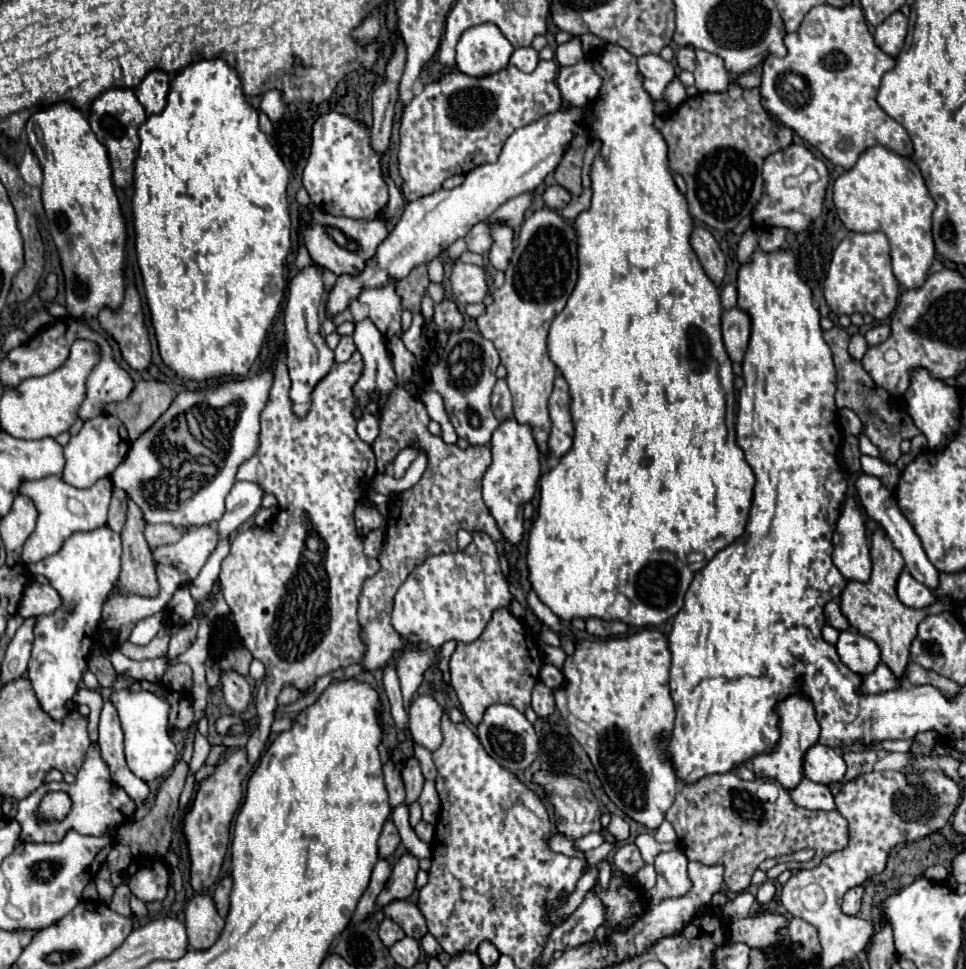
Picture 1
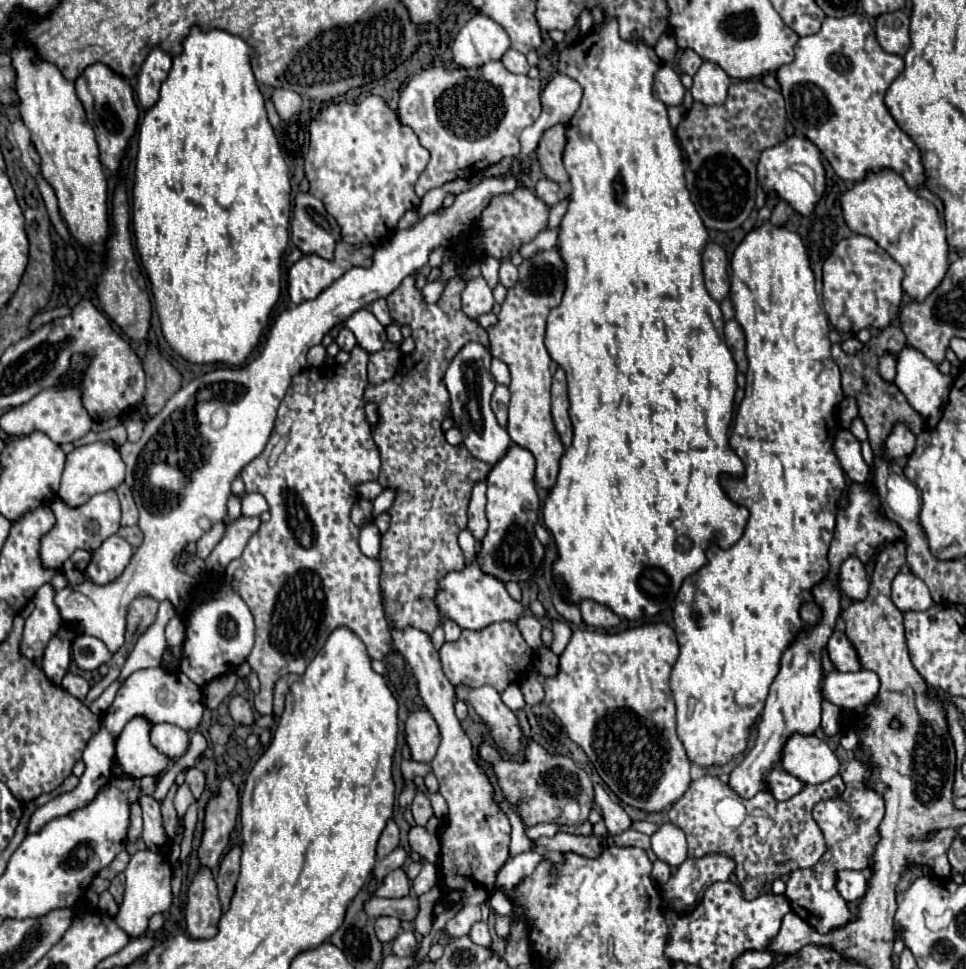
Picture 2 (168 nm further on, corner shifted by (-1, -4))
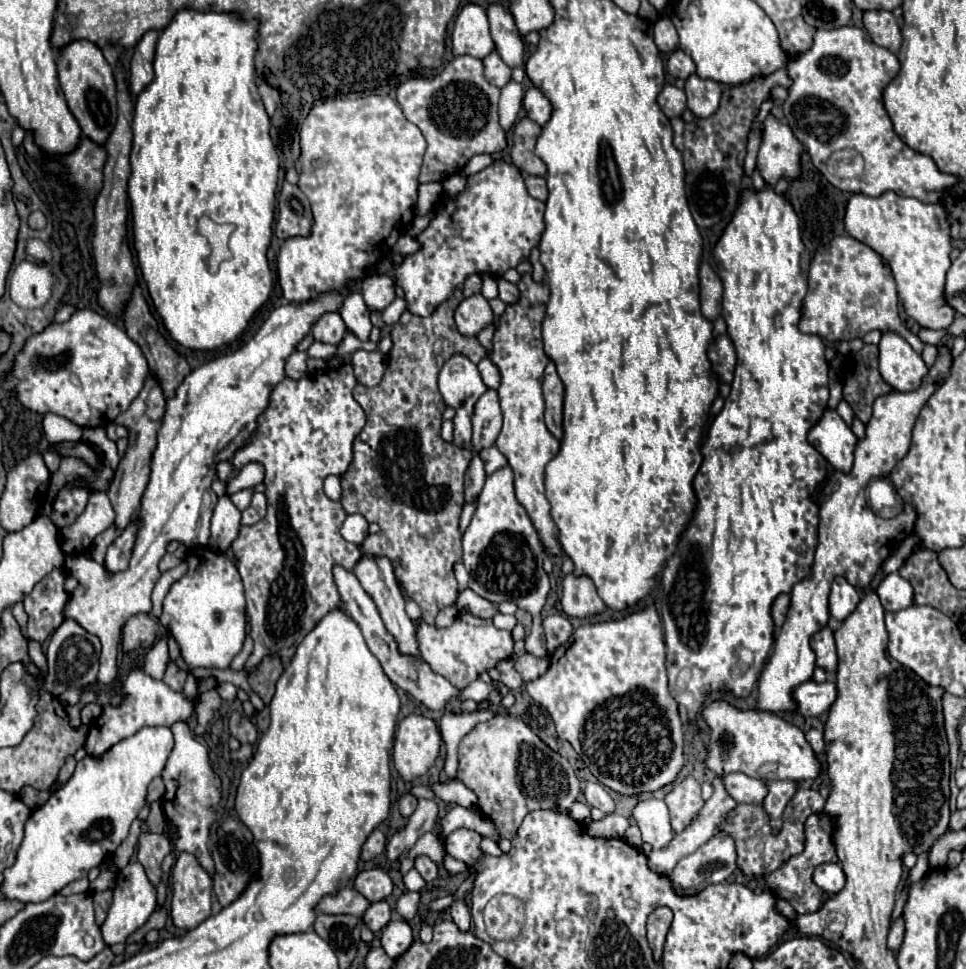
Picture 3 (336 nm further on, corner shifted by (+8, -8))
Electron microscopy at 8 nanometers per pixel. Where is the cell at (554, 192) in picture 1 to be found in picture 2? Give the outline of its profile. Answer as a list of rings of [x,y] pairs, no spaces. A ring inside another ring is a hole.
[[[548,178],[538,180],[534,190],[536,190],[536,194],[538,194],[538,196],[540,196],[540,198],[542,198],[546,204],[550,204],[550,206],[554,206],[556,202],[560,202],[560,200],[564,198],[560,184],[556,184],[556,182],[548,180]]]

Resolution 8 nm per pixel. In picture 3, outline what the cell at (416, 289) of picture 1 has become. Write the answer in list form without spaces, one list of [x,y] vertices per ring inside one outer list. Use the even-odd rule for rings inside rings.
[[[461,288],[453,292],[445,304],[437,306],[433,316],[421,318],[411,312],[403,312],[399,322],[391,328],[393,348],[389,352],[389,364],[383,380],[373,386],[355,386],[353,398],[361,404],[367,414],[367,424],[353,444],[353,462],[347,474],[341,478],[343,498],[341,504],[347,512],[359,512],[369,522],[379,524],[377,536],[367,536],[361,544],[363,552],[373,558],[389,558],[395,570],[395,578],[401,584],[407,598],[415,600],[427,624],[433,624],[439,610],[453,606],[457,598],[457,580],[453,574],[453,564],[461,560],[461,536],[459,536],[459,514],[463,510],[463,476],[469,468],[473,454],[469,450],[457,448],[455,444],[441,440],[441,422],[445,412],[445,402],[437,388],[437,374],[441,366],[453,354],[465,354],[471,360],[483,360],[487,350],[473,336],[463,336],[453,320],[457,304],[463,300]]]

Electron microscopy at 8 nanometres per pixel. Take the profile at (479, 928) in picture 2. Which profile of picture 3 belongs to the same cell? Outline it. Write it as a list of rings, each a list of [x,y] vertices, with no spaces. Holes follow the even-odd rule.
[[[455,902],[451,908],[451,918],[457,924],[457,928],[461,928],[461,932],[469,932],[471,930],[471,912],[467,908],[465,902]]]

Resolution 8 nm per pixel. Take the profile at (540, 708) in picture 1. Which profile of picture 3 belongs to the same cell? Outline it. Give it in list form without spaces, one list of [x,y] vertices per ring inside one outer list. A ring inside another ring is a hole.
[[[503,660],[503,662],[499,662],[497,664],[497,668],[501,670],[501,682],[509,688],[509,690],[513,690],[513,692],[523,692],[523,680],[521,680],[521,676],[513,670],[513,660]]]

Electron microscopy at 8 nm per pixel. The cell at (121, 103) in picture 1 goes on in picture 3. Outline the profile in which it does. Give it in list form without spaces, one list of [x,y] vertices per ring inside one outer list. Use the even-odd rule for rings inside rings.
[[[75,40],[59,52],[57,72],[61,90],[67,98],[71,114],[81,126],[81,132],[95,144],[105,144],[109,130],[117,122],[117,84],[103,52],[89,40]]]

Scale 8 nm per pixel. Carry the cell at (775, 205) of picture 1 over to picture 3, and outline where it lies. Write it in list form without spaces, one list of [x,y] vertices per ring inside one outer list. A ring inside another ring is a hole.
[[[773,116],[763,122],[763,142],[757,154],[757,170],[767,184],[775,184],[781,178],[801,178],[801,154],[803,144],[793,136],[787,124],[781,124]]]

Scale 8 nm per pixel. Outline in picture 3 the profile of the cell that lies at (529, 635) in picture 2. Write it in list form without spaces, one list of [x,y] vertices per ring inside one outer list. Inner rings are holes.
[[[497,614],[493,618],[493,624],[501,630],[513,630],[517,626],[517,618],[515,616],[507,616],[507,614]]]

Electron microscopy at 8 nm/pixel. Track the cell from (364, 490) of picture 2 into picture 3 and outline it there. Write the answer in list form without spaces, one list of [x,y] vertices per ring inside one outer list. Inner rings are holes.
[[[329,476],[325,480],[325,494],[331,500],[339,500],[341,498],[341,478],[339,476]]]

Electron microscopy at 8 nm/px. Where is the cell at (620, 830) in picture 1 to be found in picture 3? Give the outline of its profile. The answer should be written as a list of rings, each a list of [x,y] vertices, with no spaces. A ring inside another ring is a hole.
[[[587,782],[583,794],[585,794],[585,800],[587,800],[589,806],[599,808],[599,810],[605,812],[605,814],[613,814],[615,804],[613,804],[613,800],[611,800],[611,796],[607,794],[607,790],[605,790],[603,784],[599,784],[599,782]]]

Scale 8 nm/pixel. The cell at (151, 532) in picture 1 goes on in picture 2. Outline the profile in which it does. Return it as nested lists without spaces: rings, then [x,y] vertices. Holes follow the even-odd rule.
[[[122,526],[116,534],[126,538],[132,544],[132,548],[138,548],[138,544],[142,544],[142,530],[138,526]]]

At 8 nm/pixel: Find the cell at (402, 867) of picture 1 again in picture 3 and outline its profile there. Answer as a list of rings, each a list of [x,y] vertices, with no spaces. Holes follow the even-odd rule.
[[[365,870],[359,872],[355,878],[355,888],[369,900],[369,902],[377,902],[377,900],[387,900],[393,892],[393,880],[389,878],[389,874],[385,870]]]

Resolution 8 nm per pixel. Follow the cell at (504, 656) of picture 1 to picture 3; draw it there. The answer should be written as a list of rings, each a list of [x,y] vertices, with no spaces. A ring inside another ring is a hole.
[[[459,614],[451,628],[437,630],[425,622],[417,628],[419,652],[421,658],[433,668],[433,672],[445,676],[457,688],[467,688],[473,680],[479,678],[481,672],[489,672],[501,660],[509,660],[513,656],[513,636],[507,630],[495,628],[491,620],[481,620],[471,614]]]

